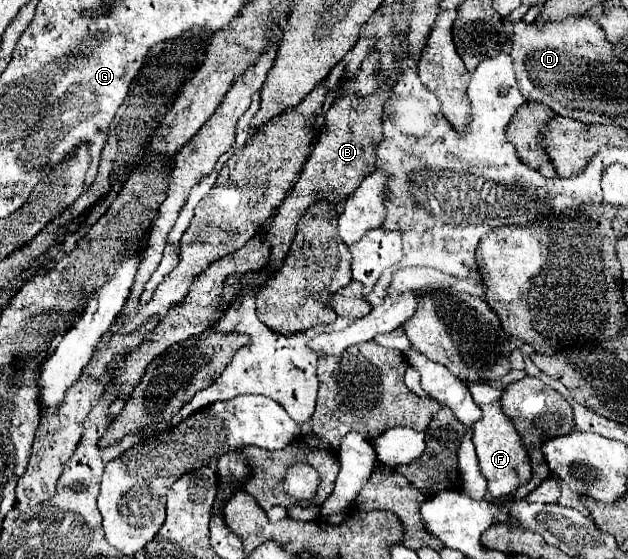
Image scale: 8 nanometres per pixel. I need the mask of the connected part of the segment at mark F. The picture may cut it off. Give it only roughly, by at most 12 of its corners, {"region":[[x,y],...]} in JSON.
{"region":[[500,402],[472,426],[492,498],[532,478],[532,462]]}

